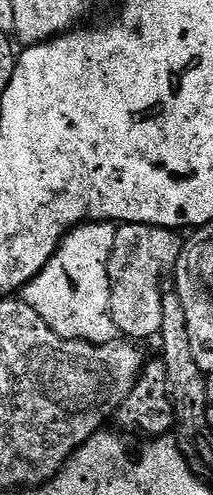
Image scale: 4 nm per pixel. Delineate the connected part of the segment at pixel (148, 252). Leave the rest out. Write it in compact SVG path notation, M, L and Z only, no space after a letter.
M117 225L115 247L111 247L111 259L107 263L107 279L111 283L111 307L108 309L122 338L145 343L148 337L156 338L163 327L163 303L166 294L161 293L165 276L177 268L183 237L178 230L164 229L158 225Z

